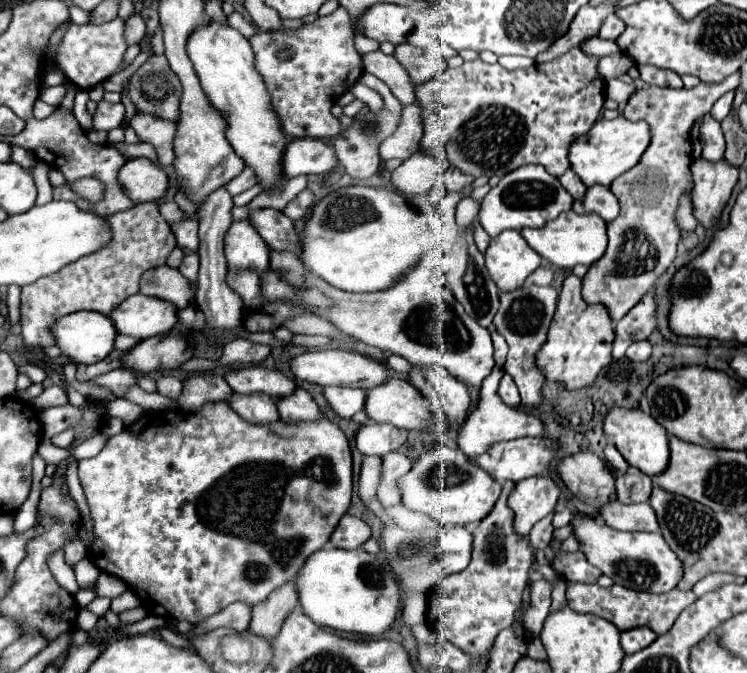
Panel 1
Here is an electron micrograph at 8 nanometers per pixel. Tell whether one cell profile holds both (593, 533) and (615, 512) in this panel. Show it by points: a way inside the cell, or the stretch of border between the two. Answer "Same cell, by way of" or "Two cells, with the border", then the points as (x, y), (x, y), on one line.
Two cells, with the border (604, 522), (605, 524), (611, 526), (611, 528), (616, 528), (617, 530), (622, 531), (660, 531)

